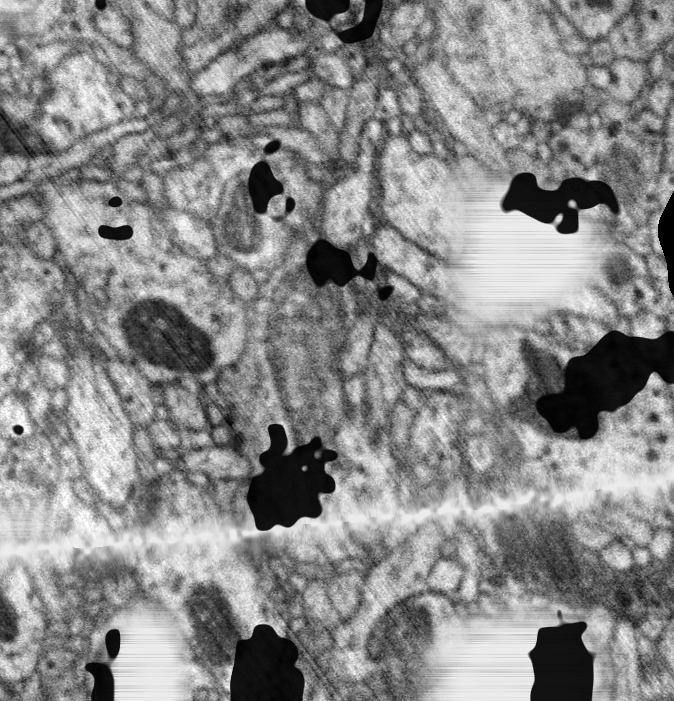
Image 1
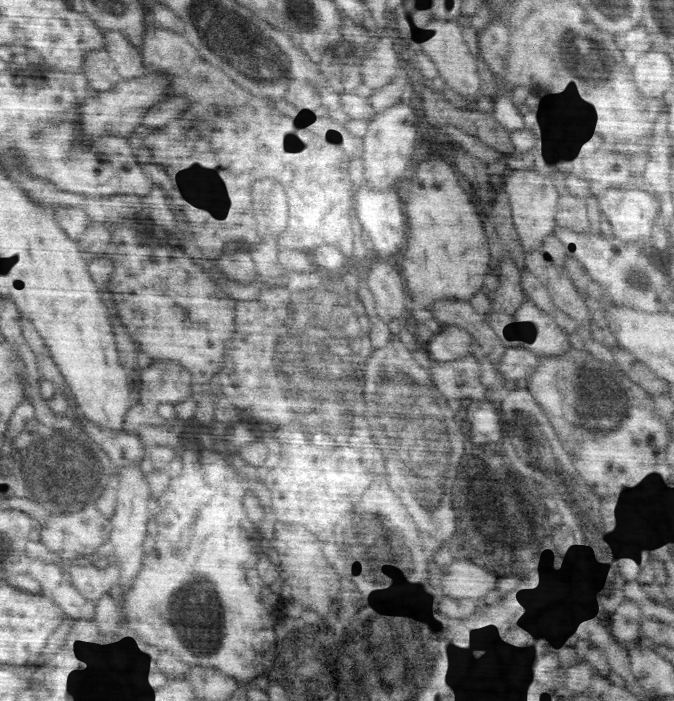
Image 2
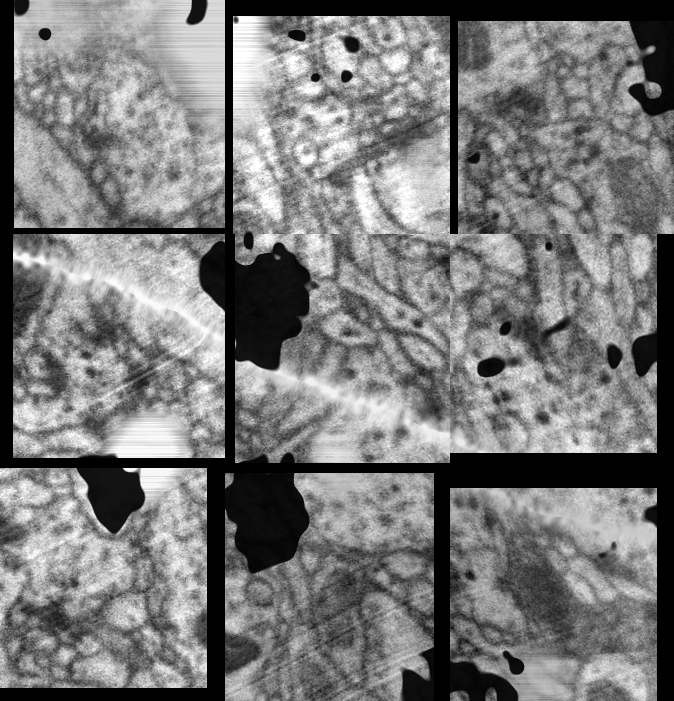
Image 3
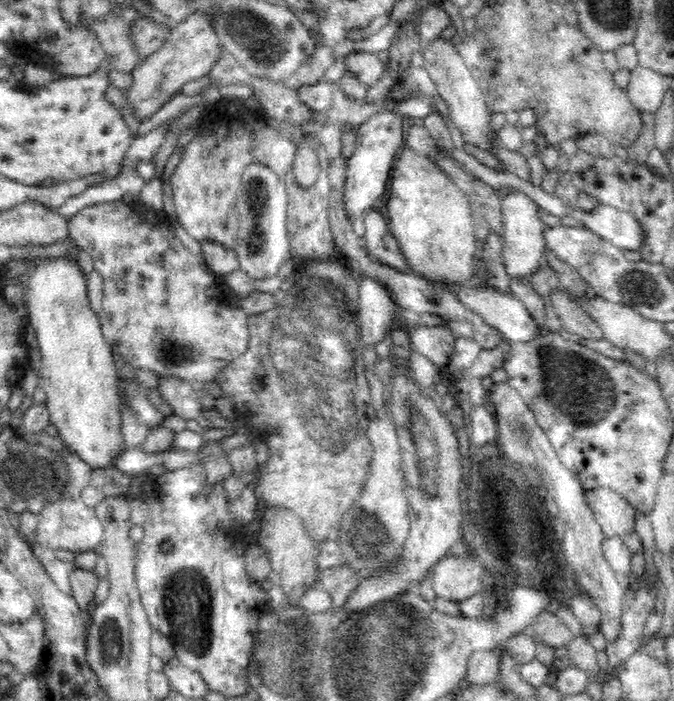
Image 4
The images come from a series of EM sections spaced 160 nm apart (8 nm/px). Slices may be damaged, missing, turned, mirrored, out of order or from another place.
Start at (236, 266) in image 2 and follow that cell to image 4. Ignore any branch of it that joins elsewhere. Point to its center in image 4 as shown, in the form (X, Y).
(219, 259)

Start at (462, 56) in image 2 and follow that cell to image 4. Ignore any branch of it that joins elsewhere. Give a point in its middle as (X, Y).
(452, 79)

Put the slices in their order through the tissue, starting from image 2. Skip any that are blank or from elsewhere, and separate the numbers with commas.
2, 4, 1, 3

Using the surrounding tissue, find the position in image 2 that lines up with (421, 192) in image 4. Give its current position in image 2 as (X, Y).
(429, 191)

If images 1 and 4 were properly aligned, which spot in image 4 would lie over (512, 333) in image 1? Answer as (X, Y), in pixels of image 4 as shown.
(516, 331)

